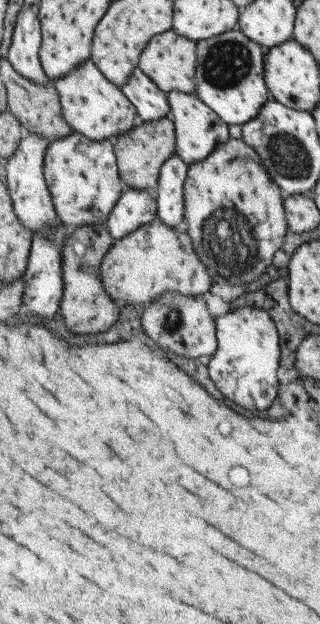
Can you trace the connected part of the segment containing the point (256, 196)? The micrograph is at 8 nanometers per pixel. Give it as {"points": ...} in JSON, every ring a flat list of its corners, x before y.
{"points":[[229,138,228,141,218,144,216,150,210,154,205,160,194,162,189,165,187,171,186,181,184,183,184,218,188,221,188,236,193,239,193,246,198,258,204,262,207,269,212,275,220,275,222,278,226,278,228,282,232,284,243,285,254,280,258,280,267,267,272,263,274,259,274,254,276,254,285,243,286,234,288,231,288,226,286,223,286,216,284,215,283,200,284,195,281,193,280,188,276,182,272,181,272,178,268,175,268,170,262,164,262,158,258,156,258,152,244,142,240,138]]}

